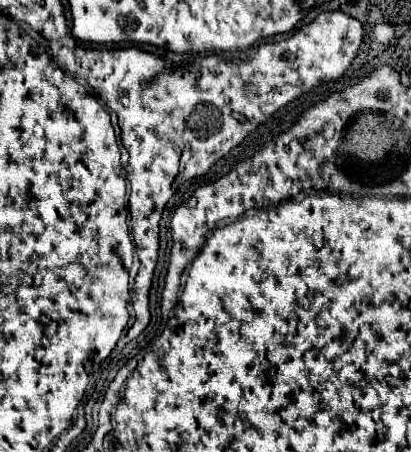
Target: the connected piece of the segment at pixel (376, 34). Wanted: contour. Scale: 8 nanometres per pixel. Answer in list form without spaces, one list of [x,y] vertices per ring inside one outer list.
[[[377,23],[377,25],[373,27],[373,39],[375,39],[377,43],[381,43],[381,45],[389,45],[391,39],[393,39],[393,35],[395,35],[395,31],[393,31],[393,27],[387,25],[387,23]]]

